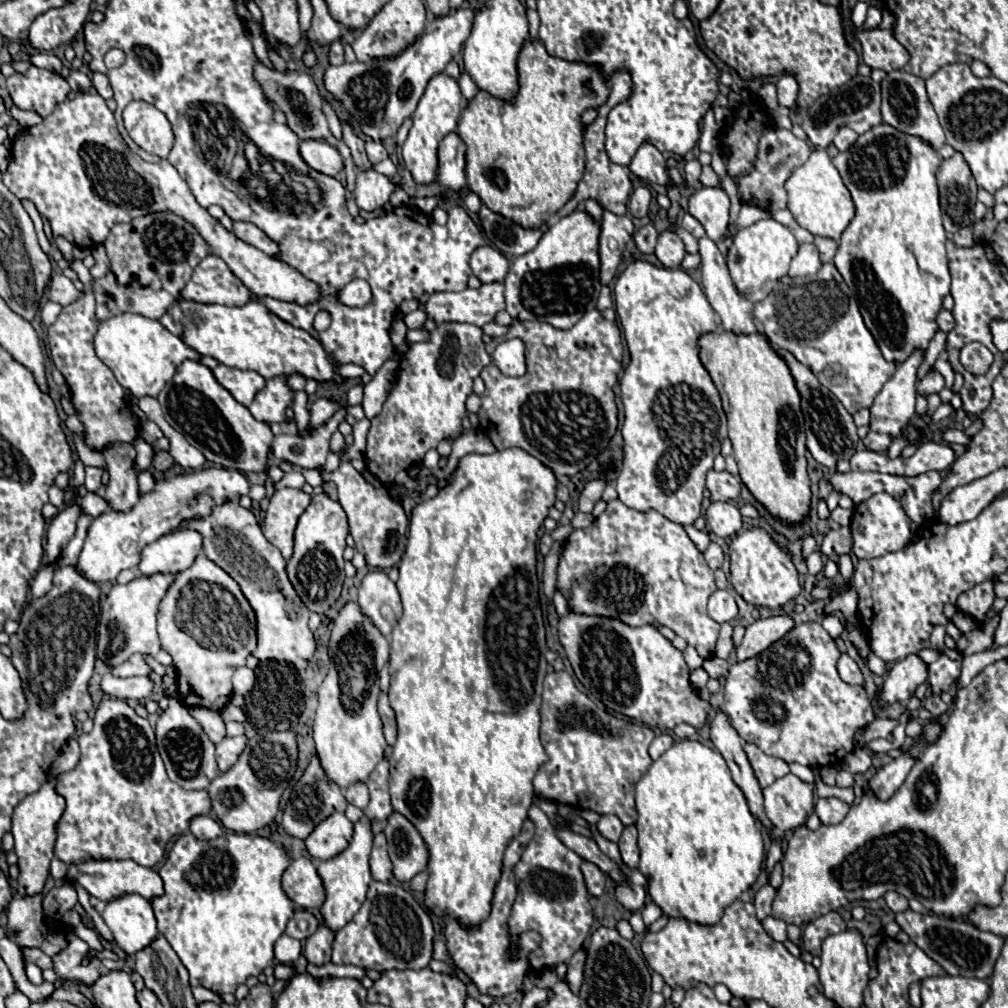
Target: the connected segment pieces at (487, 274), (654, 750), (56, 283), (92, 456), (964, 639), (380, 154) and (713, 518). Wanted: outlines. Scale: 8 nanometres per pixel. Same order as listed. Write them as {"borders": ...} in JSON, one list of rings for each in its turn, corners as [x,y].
{"borders":[[[[478,247],[470,257],[470,267],[482,283],[502,283],[508,273],[508,259],[494,247]]],[[[660,733],[654,741],[652,741],[652,745],[650,745],[650,757],[652,759],[658,759],[670,745],[672,745],[672,735],[668,735],[668,733]]],[[[54,275],[50,281],[50,289],[48,289],[48,299],[58,303],[58,305],[70,305],[72,301],[78,299],[78,291],[72,285],[72,281],[64,275]]],[[[72,433],[72,441],[80,457],[79,459],[85,466],[102,467],[107,471],[105,458],[102,452],[92,451],[75,433]]],[[[998,615],[988,623],[988,625],[980,625],[978,629],[970,631],[970,633],[962,633],[960,639],[956,641],[956,649],[962,655],[972,655],[972,653],[980,653],[986,651],[994,639],[994,627],[998,625]]],[[[366,141],[366,153],[368,153],[368,159],[370,159],[372,165],[376,165],[376,163],[380,163],[388,157],[384,145],[376,143],[376,141]]],[[[716,501],[706,509],[706,523],[718,537],[730,537],[742,527],[742,515],[734,503]]]]}

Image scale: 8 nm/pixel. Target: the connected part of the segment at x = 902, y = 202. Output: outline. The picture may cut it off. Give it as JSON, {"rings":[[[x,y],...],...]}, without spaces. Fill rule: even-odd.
{"rings":[[[880,123],[860,135],[848,151],[838,153],[832,163],[840,171],[856,205],[856,217],[842,233],[834,265],[846,285],[856,293],[864,323],[874,335],[884,359],[898,363],[906,361],[916,347],[928,347],[928,341],[938,331],[934,321],[936,313],[942,309],[942,299],[950,293],[950,273],[944,247],[946,231],[942,227],[940,195],[936,187],[936,171],[942,157],[924,139]]]}

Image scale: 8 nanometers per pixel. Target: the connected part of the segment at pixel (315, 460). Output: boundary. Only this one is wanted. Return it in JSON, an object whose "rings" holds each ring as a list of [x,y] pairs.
{"rings":[[[346,407],[334,413],[324,425],[320,425],[310,437],[290,437],[290,435],[278,435],[272,443],[272,453],[278,459],[284,459],[292,465],[304,467],[304,469],[316,469],[326,463],[330,437],[334,431],[338,431],[338,425],[346,421]]]}

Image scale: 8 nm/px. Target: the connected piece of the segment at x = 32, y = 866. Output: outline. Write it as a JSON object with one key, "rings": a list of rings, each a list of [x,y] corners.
{"rings":[[[48,777],[48,781],[32,795],[28,795],[12,815],[12,835],[14,835],[14,851],[18,855],[18,867],[20,867],[20,877],[18,877],[18,893],[34,895],[40,893],[48,871],[50,871],[50,861],[54,857],[54,843],[56,843],[56,823],[60,821],[60,815],[64,813],[64,797],[56,795],[56,777]]]}

